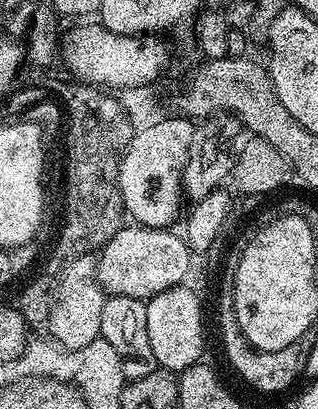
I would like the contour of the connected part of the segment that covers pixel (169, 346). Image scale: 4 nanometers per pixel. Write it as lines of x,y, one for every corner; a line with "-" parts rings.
189,284
172,286
159,292
154,298
145,302
145,307
147,308
147,337
151,340
151,352
155,352
155,360
160,369
180,372
202,361
203,355
201,353
205,350
205,338
207,339
203,299
201,300
200,296
189,287

